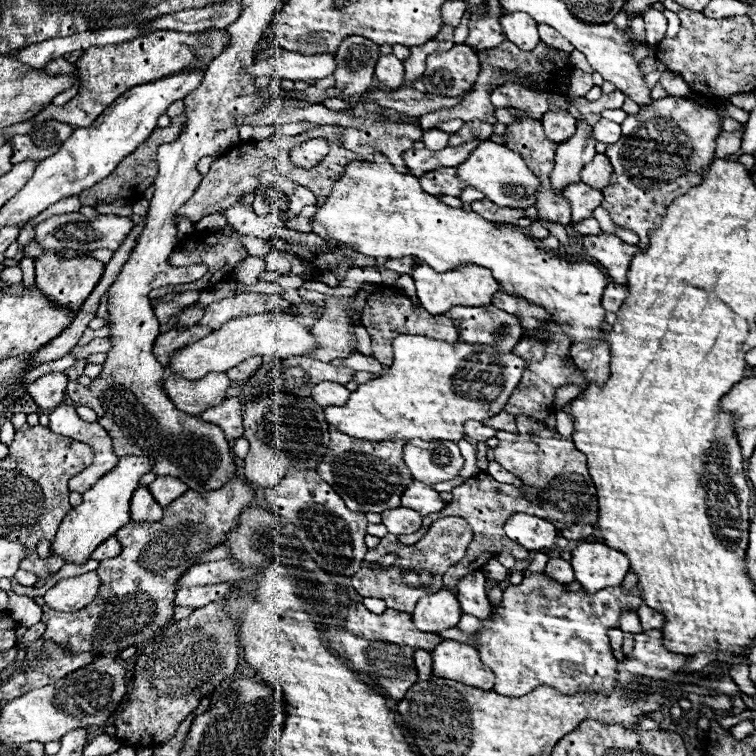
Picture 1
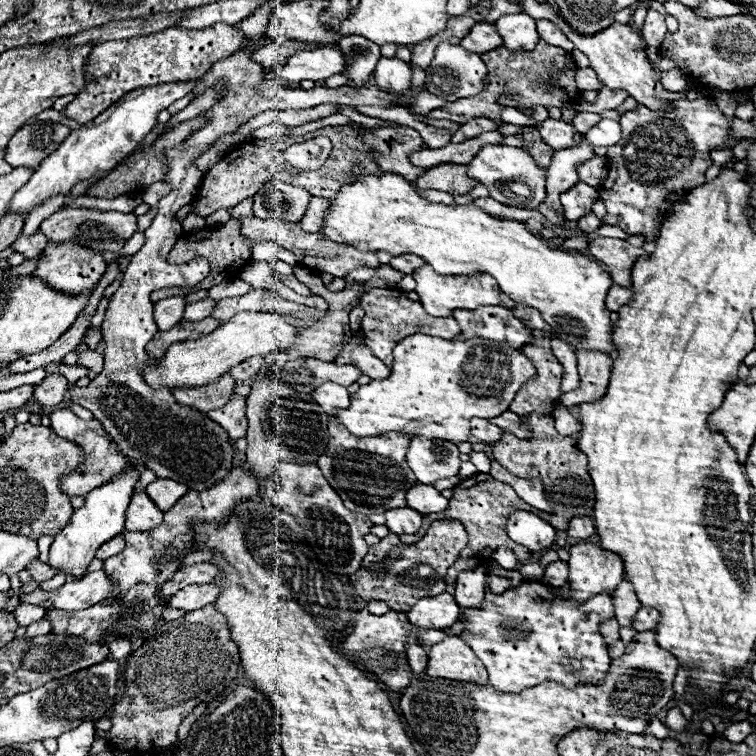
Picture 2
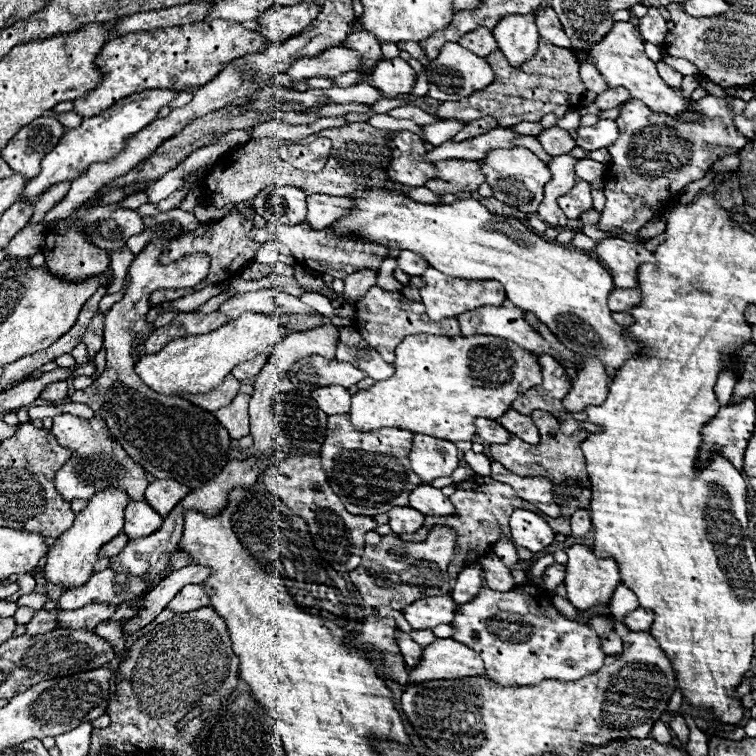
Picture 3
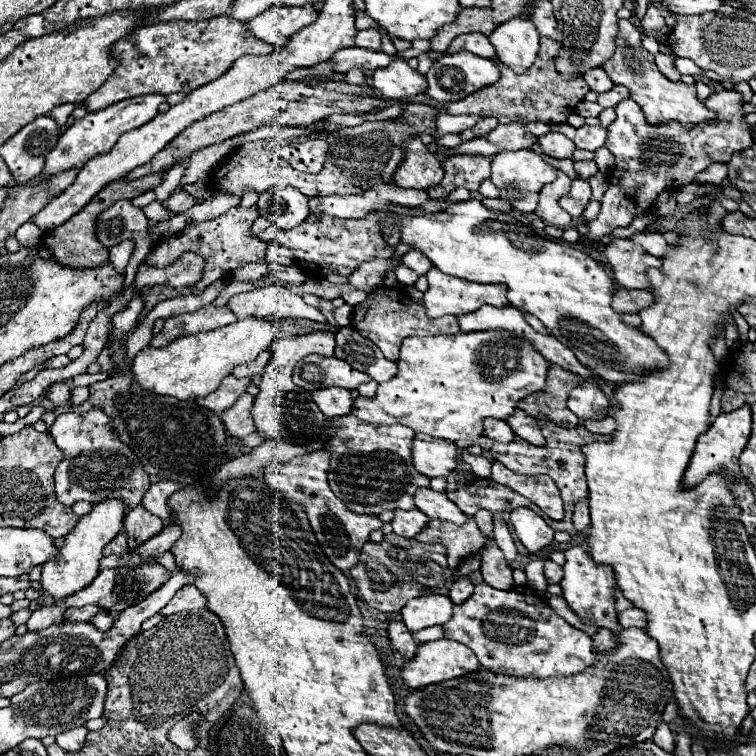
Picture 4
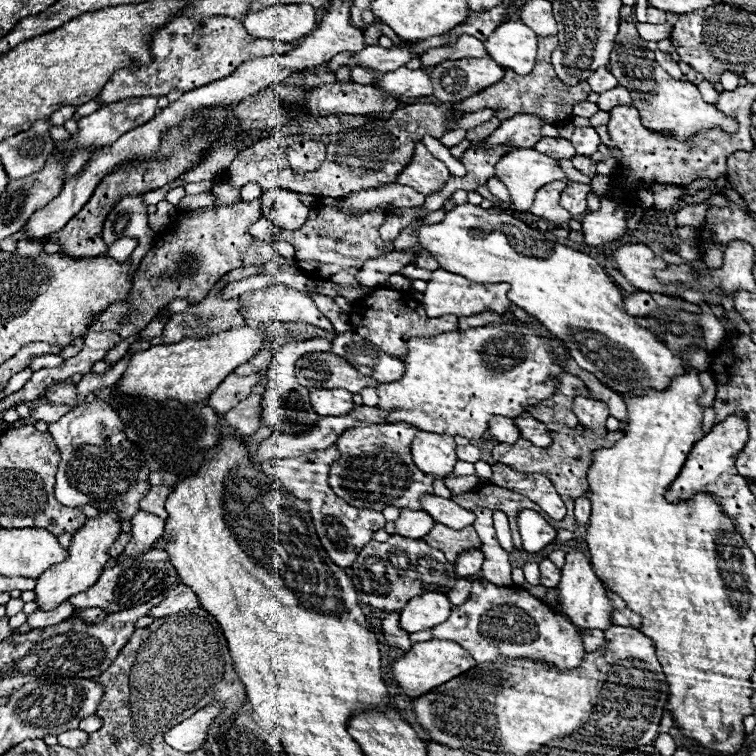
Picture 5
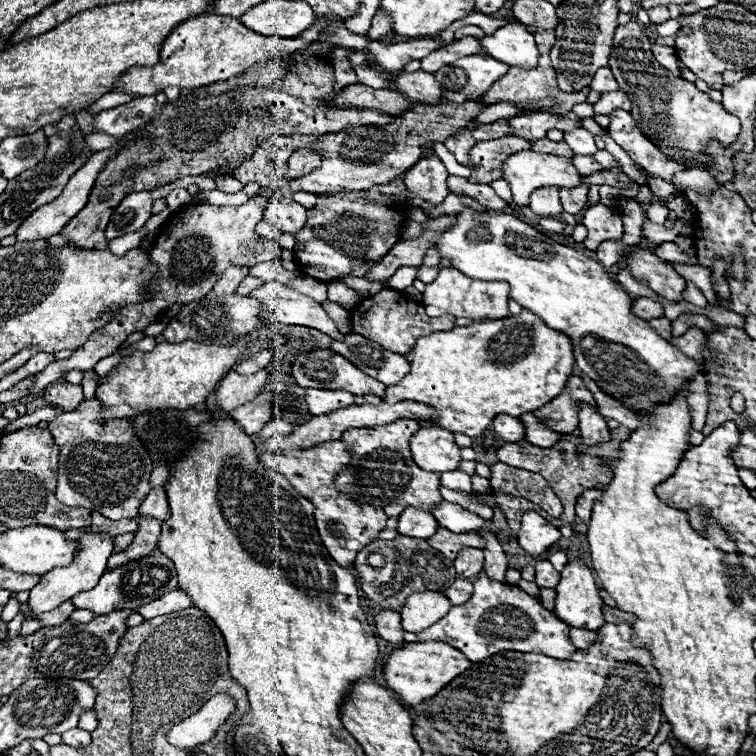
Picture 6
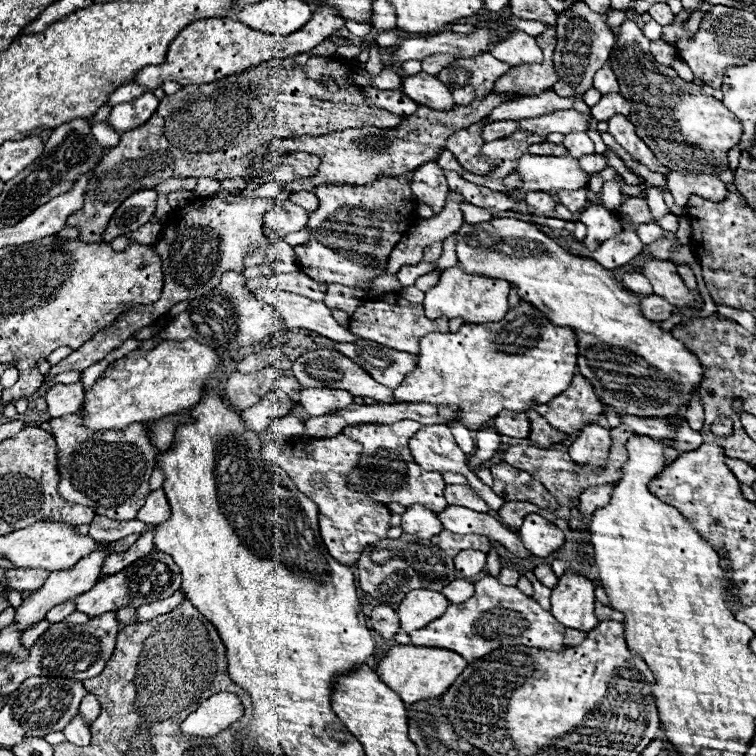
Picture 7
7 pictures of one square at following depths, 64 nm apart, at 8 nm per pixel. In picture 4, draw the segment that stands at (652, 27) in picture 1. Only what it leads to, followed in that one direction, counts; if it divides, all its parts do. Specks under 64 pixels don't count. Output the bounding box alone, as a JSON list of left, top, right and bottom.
[642,4,666,38]

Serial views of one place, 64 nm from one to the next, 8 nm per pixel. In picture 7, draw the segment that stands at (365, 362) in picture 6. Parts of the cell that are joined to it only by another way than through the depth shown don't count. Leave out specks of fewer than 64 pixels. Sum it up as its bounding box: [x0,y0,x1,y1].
[334,340,416,390]

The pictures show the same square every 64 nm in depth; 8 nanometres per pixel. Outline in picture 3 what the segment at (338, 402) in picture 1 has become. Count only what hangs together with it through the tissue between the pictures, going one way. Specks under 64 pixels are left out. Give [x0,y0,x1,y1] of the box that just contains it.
[312,386,350,414]

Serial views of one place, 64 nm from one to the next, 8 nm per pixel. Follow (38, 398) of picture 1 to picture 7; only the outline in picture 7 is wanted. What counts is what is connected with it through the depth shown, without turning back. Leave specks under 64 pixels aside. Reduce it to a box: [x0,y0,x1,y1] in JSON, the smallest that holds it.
[46,384,84,418]

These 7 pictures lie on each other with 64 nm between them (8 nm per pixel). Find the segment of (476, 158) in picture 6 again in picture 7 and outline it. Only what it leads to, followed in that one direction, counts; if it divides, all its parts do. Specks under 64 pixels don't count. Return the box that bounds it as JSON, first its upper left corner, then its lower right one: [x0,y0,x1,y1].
[480,132,544,180]

